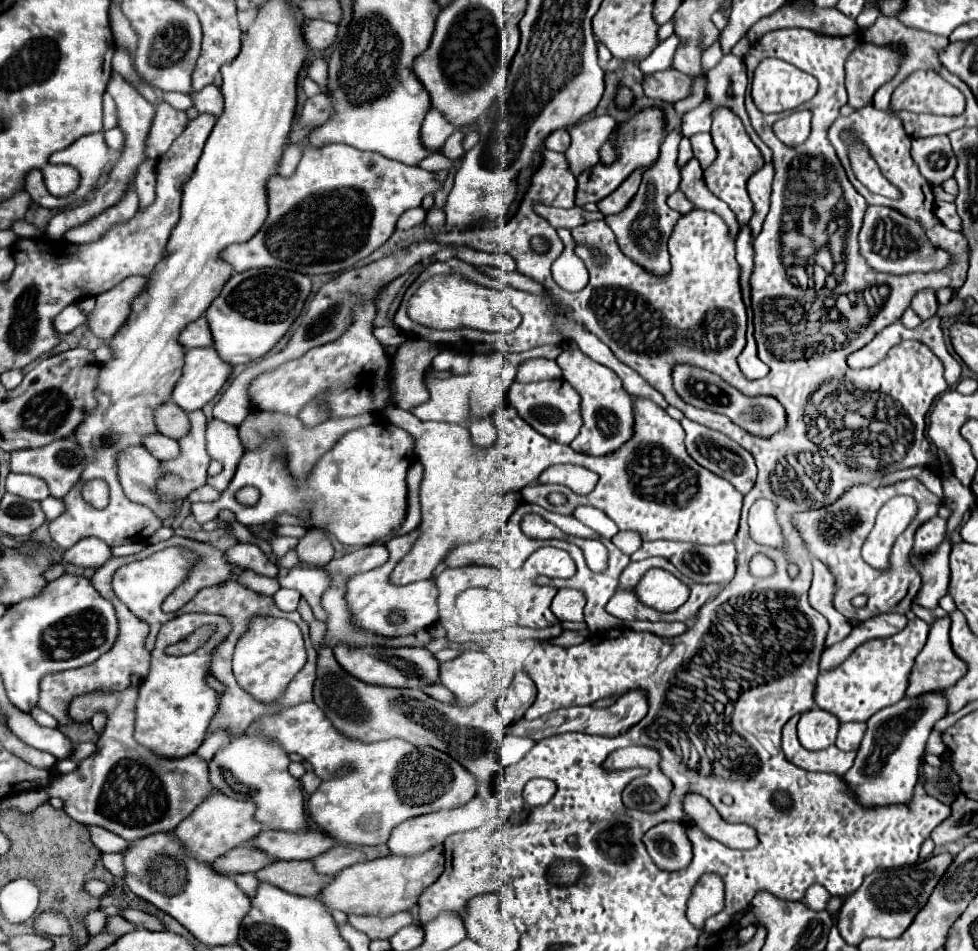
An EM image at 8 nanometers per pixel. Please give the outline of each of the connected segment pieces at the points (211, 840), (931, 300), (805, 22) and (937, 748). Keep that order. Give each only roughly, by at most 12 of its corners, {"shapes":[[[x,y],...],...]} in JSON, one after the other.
{"shapes":[[[216,791],[174,829],[212,863],[262,831],[252,801]],[[920,291],[910,305],[918,317],[930,319],[938,311],[932,291]],[[792,5],[748,29],[754,43],[782,27],[808,27],[826,35],[850,35],[854,19],[836,9]],[[932,731],[926,753],[944,753],[944,741],[938,731]]]}

